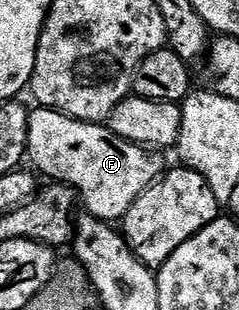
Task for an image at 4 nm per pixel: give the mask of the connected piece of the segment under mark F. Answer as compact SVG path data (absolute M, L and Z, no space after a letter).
M56 109L30 110L27 157L52 182L69 185L81 198L90 216L108 223L122 222L135 200L154 185L165 166L158 152L134 145L116 135L106 124L78 121Z

